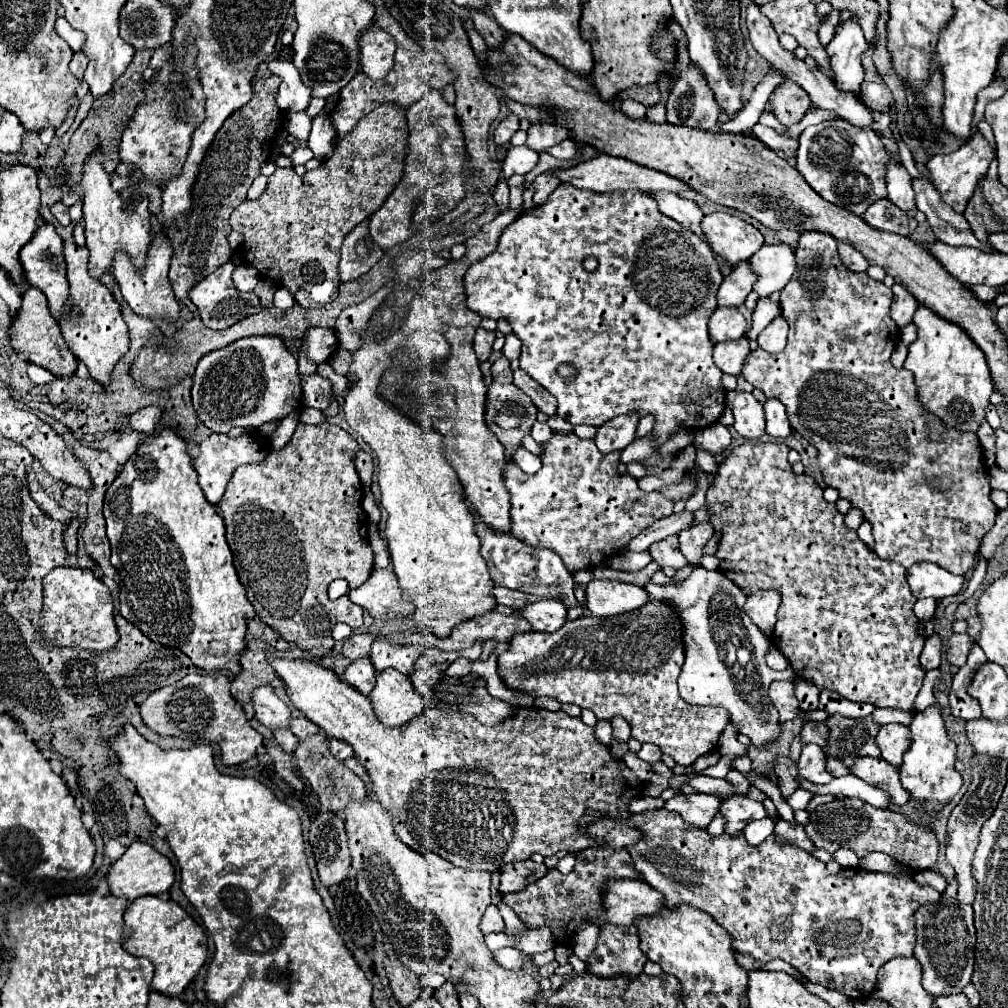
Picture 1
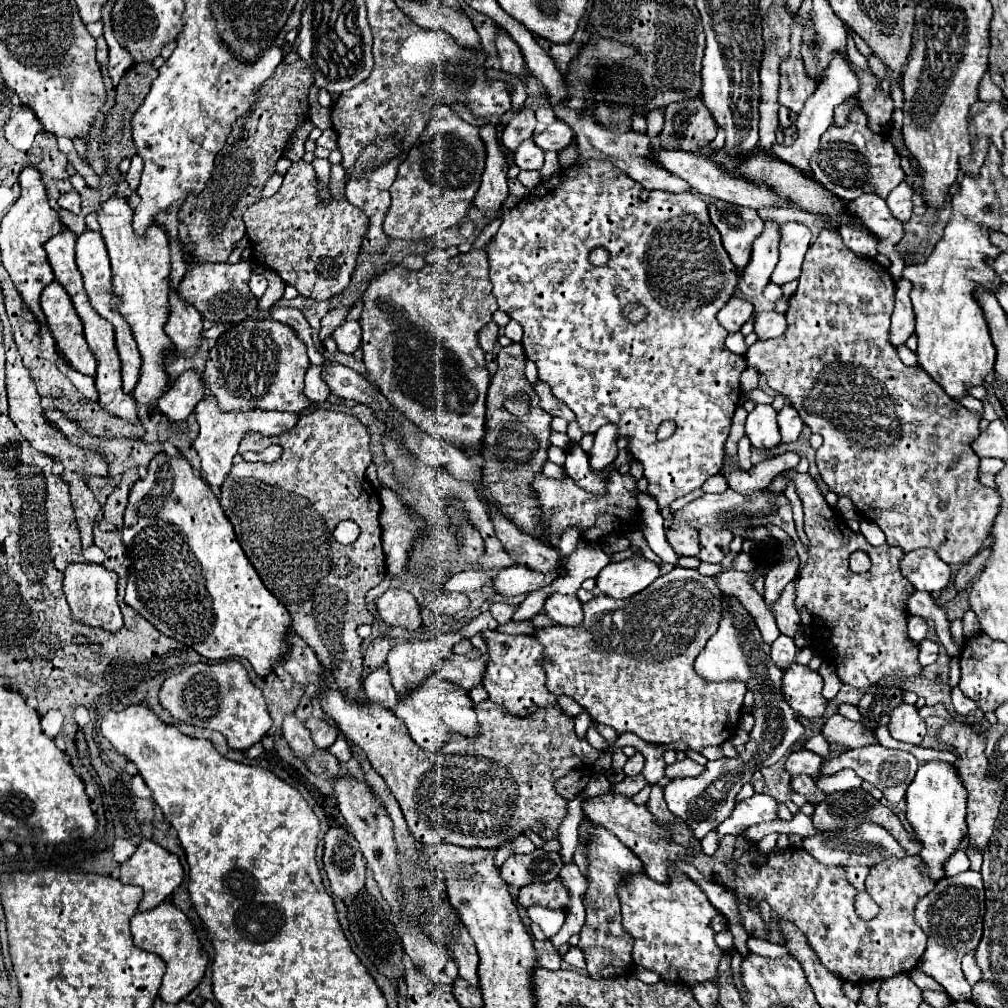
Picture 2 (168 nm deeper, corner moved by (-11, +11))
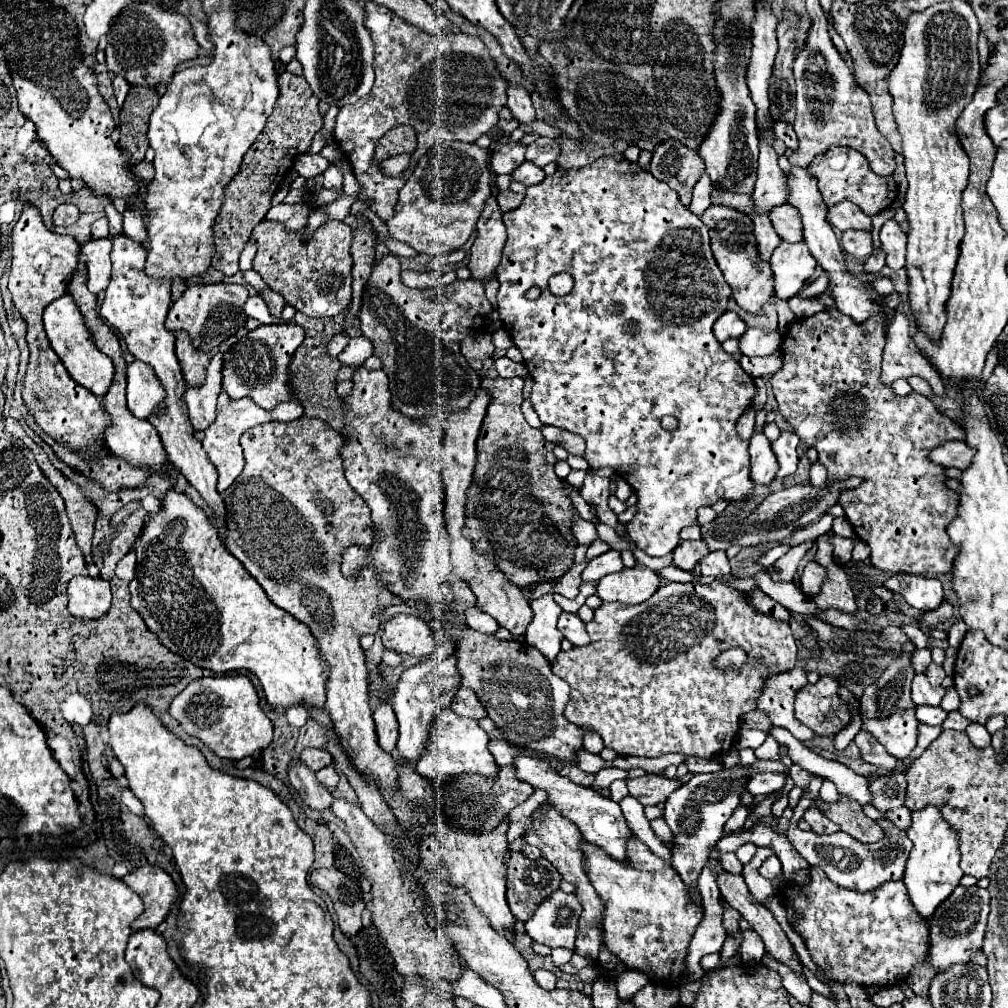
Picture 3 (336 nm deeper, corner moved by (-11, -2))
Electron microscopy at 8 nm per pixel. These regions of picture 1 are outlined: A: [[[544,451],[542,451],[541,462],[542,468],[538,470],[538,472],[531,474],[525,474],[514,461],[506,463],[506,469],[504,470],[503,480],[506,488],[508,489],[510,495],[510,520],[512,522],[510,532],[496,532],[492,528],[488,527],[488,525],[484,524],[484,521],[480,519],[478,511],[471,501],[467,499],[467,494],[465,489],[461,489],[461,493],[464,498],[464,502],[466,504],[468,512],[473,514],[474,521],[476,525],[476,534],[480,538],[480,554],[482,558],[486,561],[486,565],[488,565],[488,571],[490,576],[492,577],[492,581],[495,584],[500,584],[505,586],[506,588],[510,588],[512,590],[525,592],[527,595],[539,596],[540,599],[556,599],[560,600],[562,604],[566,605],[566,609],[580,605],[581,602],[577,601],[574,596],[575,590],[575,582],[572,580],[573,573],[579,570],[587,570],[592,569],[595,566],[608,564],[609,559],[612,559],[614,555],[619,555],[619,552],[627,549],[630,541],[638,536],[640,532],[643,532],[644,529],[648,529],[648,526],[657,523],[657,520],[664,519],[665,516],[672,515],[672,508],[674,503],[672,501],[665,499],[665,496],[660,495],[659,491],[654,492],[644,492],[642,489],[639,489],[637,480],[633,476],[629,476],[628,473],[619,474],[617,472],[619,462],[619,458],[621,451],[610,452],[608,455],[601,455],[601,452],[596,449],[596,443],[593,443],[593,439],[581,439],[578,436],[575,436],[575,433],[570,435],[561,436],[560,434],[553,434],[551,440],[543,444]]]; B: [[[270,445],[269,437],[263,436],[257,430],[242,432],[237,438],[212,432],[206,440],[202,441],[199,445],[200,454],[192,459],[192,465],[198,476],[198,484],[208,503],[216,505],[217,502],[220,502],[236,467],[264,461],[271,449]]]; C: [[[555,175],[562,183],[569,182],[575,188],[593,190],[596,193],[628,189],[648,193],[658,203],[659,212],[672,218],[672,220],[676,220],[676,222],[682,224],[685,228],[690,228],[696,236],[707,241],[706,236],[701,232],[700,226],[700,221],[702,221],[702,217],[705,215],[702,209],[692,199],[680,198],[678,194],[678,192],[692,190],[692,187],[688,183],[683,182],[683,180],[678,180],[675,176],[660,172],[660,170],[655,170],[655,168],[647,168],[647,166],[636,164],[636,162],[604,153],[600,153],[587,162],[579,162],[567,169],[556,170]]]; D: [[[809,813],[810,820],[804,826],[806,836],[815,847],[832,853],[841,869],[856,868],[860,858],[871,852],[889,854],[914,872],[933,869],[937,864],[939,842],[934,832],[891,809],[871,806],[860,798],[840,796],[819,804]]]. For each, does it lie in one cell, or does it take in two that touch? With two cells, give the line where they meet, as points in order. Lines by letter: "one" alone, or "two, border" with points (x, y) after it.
A: two, border (510, 533), (525, 543), (551, 549), (572, 573)
B: one
C: two, border (646, 192), (648, 190), (668, 190), (677, 193)
D: two, border (832, 853), (838, 847), (847, 847), (859, 859)

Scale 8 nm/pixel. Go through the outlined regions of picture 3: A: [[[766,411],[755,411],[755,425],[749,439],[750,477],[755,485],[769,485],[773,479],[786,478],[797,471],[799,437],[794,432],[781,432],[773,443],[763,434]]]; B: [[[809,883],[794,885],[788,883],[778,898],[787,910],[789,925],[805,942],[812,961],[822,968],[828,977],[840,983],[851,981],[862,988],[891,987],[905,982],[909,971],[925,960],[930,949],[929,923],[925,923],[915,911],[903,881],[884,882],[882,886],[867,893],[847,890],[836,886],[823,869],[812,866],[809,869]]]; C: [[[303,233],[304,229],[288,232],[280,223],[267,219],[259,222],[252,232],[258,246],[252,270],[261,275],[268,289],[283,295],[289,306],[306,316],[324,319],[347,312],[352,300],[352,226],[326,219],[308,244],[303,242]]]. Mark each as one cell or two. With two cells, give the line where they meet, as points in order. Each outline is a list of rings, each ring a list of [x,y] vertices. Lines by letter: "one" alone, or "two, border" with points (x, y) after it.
A: two, border (771, 443), (770, 449), (777, 463), (776, 476)
B: one
C: one

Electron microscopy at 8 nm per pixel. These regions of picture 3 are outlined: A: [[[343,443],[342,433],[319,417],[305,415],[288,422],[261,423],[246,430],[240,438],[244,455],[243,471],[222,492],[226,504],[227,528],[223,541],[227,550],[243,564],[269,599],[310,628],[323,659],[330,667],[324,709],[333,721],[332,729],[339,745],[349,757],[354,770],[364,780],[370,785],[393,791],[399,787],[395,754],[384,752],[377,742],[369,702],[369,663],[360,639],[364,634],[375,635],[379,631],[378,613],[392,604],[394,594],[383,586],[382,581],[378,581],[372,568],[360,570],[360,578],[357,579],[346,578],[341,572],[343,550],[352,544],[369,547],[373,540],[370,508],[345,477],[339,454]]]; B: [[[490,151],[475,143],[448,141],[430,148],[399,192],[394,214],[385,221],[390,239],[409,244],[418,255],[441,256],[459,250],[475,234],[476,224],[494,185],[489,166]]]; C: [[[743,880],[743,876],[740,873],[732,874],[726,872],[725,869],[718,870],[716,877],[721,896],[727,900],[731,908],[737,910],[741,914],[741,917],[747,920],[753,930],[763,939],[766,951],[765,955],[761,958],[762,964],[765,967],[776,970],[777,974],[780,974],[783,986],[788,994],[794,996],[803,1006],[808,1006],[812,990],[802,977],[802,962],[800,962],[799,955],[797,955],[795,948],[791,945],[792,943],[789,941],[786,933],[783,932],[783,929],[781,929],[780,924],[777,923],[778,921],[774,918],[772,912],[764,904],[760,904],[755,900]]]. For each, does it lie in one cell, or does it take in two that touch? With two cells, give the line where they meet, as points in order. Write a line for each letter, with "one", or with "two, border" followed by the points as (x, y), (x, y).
A: one
B: one
C: two, border (765, 951), (789, 968), (801, 973)

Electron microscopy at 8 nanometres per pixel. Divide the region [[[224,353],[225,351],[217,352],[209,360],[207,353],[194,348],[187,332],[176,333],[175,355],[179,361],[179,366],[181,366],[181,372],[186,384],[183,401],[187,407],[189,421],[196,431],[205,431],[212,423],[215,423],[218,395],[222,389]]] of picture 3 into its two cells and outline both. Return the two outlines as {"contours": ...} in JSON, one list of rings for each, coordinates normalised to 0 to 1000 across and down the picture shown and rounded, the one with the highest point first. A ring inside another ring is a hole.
{"contours":[[[[184,328],[175,330],[174,352],[178,358],[178,363],[180,363],[185,384],[201,382],[208,360],[207,353],[200,347],[192,345],[188,331]]],[[[223,348],[215,349],[205,364],[201,382],[185,384],[182,398],[192,427],[203,428],[214,416],[216,392],[220,386]]]]}

